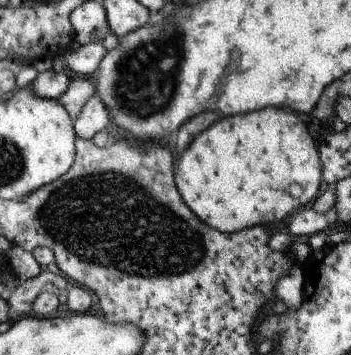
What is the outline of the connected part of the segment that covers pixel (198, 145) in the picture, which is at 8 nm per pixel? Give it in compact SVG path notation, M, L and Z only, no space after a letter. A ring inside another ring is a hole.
M264 108L260 112L248 112L248 114L240 114L240 116L230 116L230 118L222 118L216 124L212 124L208 130L204 130L202 134L198 134L194 138L194 142L190 144L190 148L186 150L186 154L180 154L178 158L178 172L174 175L175 184L178 186L180 196L186 201L188 208L204 221L204 224L211 225L212 228L220 232L235 233L244 228L252 228L258 224L276 224L280 220L284 220L286 216L290 216L292 212L308 206L308 202L312 202L318 190L320 190L320 182L322 182L322 167L320 166L320 156L318 156L318 148L314 144L314 140L308 130L308 118L294 114L294 112L286 112L280 108ZM292 186L298 186L302 190L302 194L298 198L294 198L290 194Z

